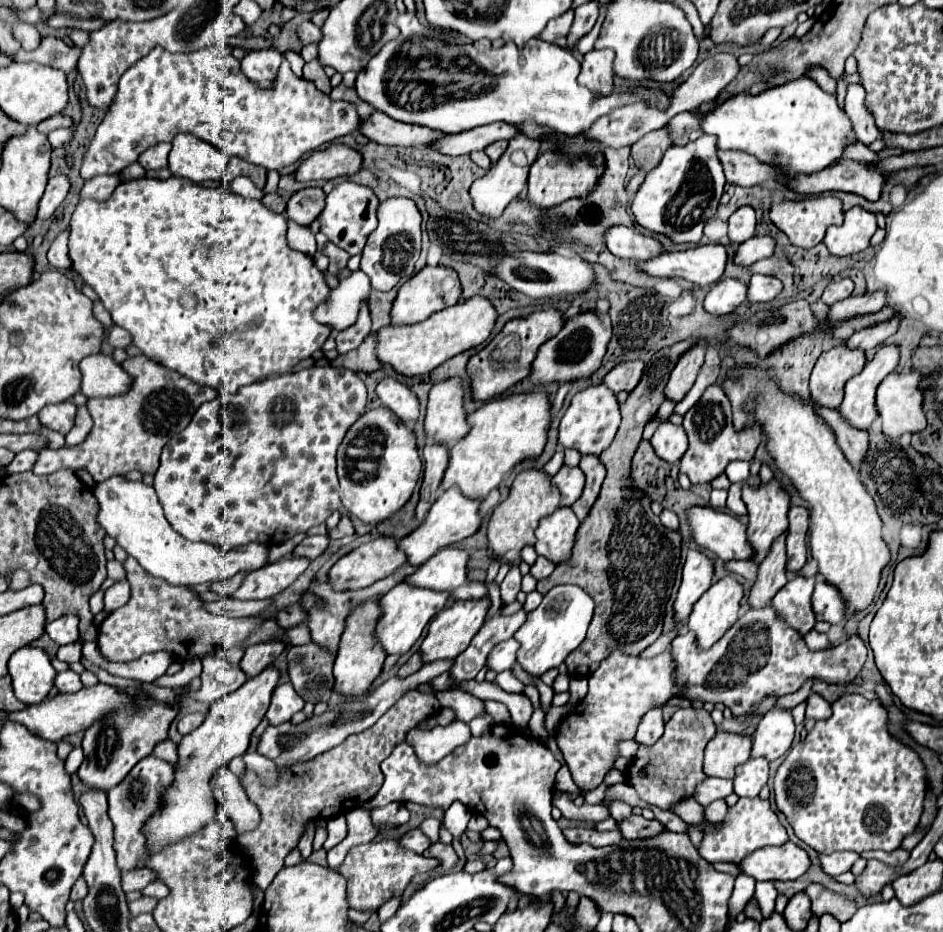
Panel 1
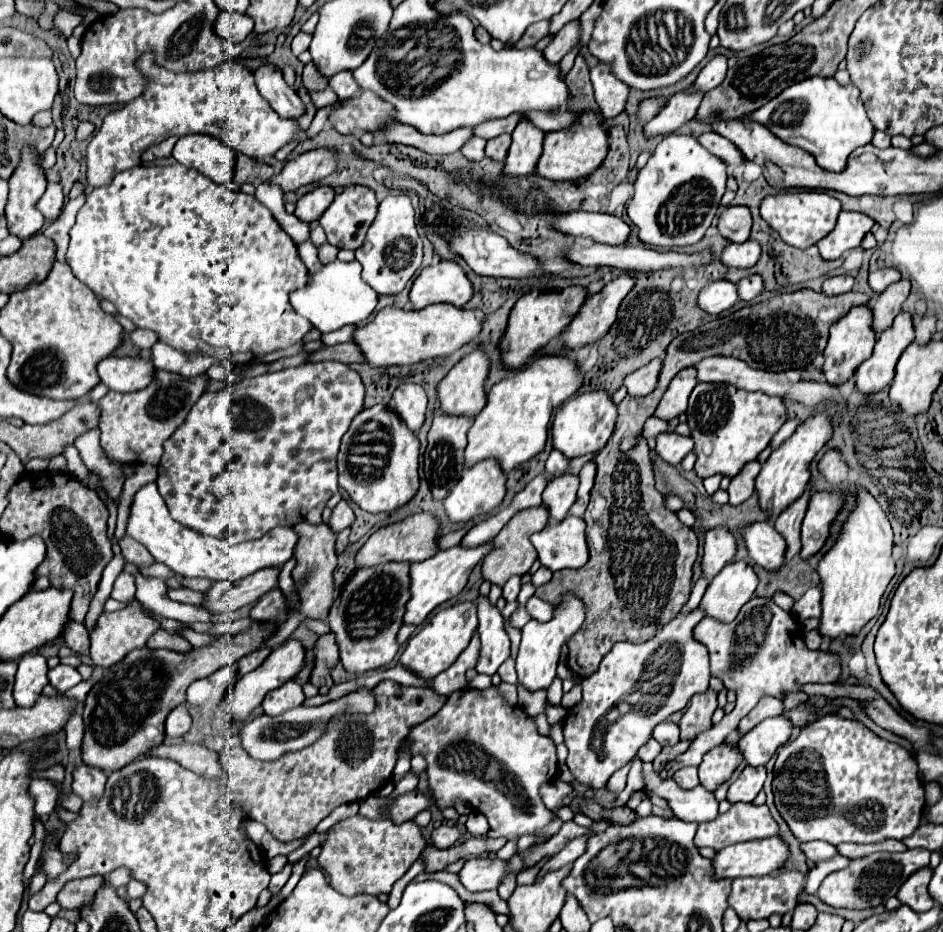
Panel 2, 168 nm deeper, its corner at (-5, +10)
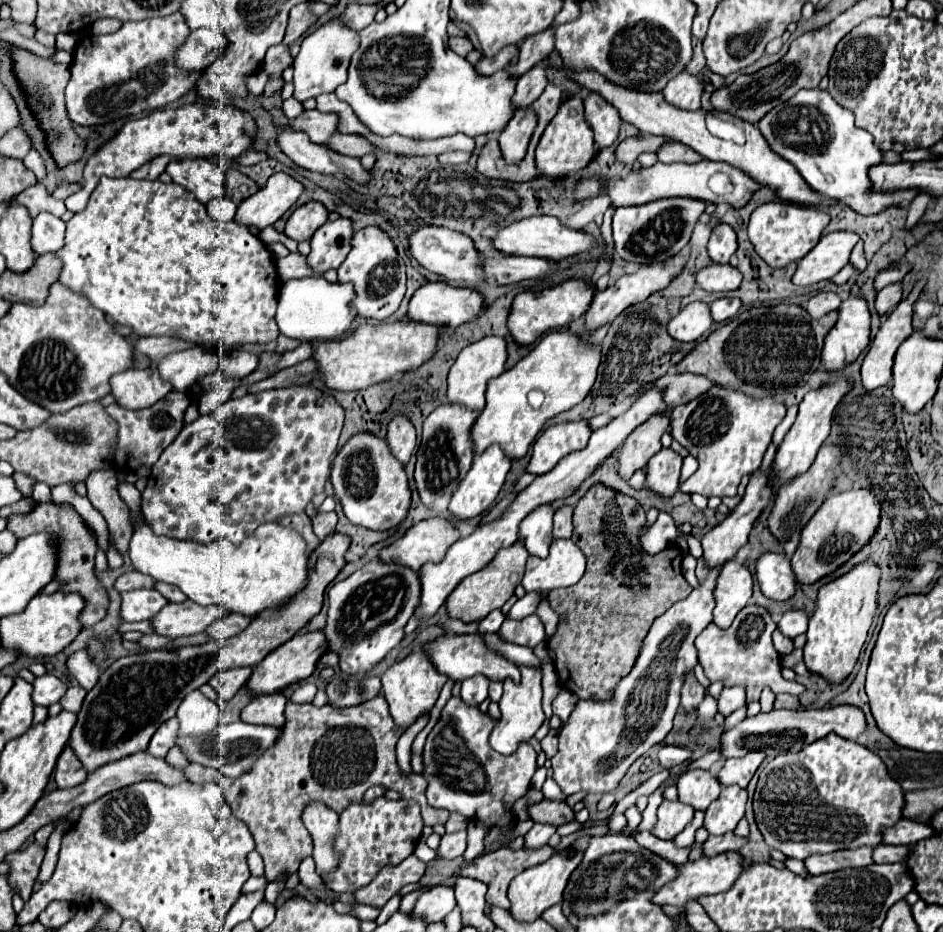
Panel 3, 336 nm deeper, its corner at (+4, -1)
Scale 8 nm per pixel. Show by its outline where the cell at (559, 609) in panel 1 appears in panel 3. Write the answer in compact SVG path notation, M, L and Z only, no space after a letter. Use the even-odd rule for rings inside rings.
M520 665L522 671L522 681L516 685L510 679L504 681L504 695L500 699L500 719L494 725L490 733L490 747L498 751L500 755L512 755L522 743L528 743L534 733L540 729L544 723L544 713L542 713L542 673L538 669L530 669Z

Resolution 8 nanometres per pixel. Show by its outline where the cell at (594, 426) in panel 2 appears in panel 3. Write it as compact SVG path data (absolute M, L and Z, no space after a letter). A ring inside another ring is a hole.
M572 421L548 427L536 439L526 471L534 475L544 475L552 471L552 467L556 467L556 463L564 455L586 447L590 435L592 431L588 427L588 421Z

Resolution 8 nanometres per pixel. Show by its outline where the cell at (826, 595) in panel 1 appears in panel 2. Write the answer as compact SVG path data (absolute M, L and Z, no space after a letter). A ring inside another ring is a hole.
M813 586L811 590L807 590L801 596L801 600L795 602L791 612L799 622L803 622L805 618L819 618L821 616L821 588Z

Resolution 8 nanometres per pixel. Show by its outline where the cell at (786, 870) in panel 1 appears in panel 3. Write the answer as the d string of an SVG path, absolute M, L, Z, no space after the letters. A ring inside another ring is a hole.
M726 851L726 853L714 855L714 857L700 857L698 861L686 861L682 867L678 867L676 879L666 883L654 895L654 903L658 903L660 907L664 907L664 905L684 907L684 903L688 899L698 899L700 895L712 895L712 893L728 891L740 873L742 873L742 857L736 851Z

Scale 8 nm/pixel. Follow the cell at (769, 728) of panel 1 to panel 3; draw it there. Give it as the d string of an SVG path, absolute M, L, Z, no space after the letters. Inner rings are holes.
M750 751L748 755L738 757L738 759L726 759L720 771L716 773L716 779L720 781L722 787L740 785L742 789L746 789L746 785L750 783L752 775L756 773L762 761L764 761L762 751Z

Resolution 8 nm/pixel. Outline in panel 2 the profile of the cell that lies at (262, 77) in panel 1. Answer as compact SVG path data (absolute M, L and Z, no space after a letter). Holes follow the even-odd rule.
M261 62L261 66L253 74L261 96L271 104L275 112L279 112L279 116L299 118L305 112L305 106L299 100L297 92L285 84L283 74L275 64Z

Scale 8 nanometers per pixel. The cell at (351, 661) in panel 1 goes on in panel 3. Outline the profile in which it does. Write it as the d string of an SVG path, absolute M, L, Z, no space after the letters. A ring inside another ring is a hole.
M374 559L348 579L336 583L328 593L326 639L332 651L340 653L340 669L346 675L364 675L378 665L384 655L404 637L404 625L418 607L418 571Z

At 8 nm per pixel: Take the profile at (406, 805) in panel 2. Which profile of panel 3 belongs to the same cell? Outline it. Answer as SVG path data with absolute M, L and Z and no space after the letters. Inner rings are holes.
M376 797L370 803L354 801L350 807L340 811L340 835L334 837L334 849L340 853L334 875L320 875L324 885L336 893L354 893L358 887L372 883L374 875L386 865L398 865L402 859L412 855L416 841L422 833L420 807L414 799L386 799Z

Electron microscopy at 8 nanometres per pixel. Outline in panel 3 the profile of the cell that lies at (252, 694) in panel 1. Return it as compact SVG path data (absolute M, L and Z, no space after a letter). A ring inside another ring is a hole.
M324 631L298 633L290 641L286 641L284 645L280 645L274 653L266 655L264 661L260 661L254 667L252 677L248 681L248 687L250 687L250 691L254 691L256 695L260 695L260 693L278 693L278 691L286 689L292 683L300 683L300 681L308 679L314 673L316 663L320 661L320 657L326 651L328 651L328 643L326 643L326 637L324 637Z

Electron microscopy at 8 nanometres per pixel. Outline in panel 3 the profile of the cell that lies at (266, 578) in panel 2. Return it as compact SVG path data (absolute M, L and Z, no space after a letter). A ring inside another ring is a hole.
M186 599L182 603L168 603L166 607L162 607L162 611L158 611L154 619L150 619L150 625L156 635L176 639L202 633L212 621L224 615L226 613L216 605L202 607Z

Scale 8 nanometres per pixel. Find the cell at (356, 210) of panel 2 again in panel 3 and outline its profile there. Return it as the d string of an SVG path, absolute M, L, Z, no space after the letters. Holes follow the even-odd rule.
M338 217L336 221L326 221L310 239L310 253L306 257L308 267L314 275L322 275L328 269L340 267L350 251L352 221Z

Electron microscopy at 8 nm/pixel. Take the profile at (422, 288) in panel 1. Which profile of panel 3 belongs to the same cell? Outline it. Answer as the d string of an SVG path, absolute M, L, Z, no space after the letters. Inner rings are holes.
M438 281L438 283L426 283L414 293L414 297L410 299L408 315L410 319L422 321L422 323L432 323L440 327L460 327L464 323L474 321L484 307L486 307L486 301L478 291L468 287L450 287L448 283Z

